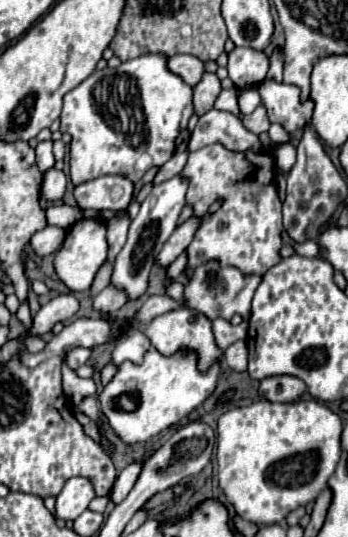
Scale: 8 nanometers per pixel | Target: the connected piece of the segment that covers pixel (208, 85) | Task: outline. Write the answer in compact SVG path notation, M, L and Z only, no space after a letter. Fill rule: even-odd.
M206 72L202 76L202 80L194 86L194 108L198 114L204 114L206 110L210 110L214 106L216 96L220 94L221 81L218 80L216 74Z

